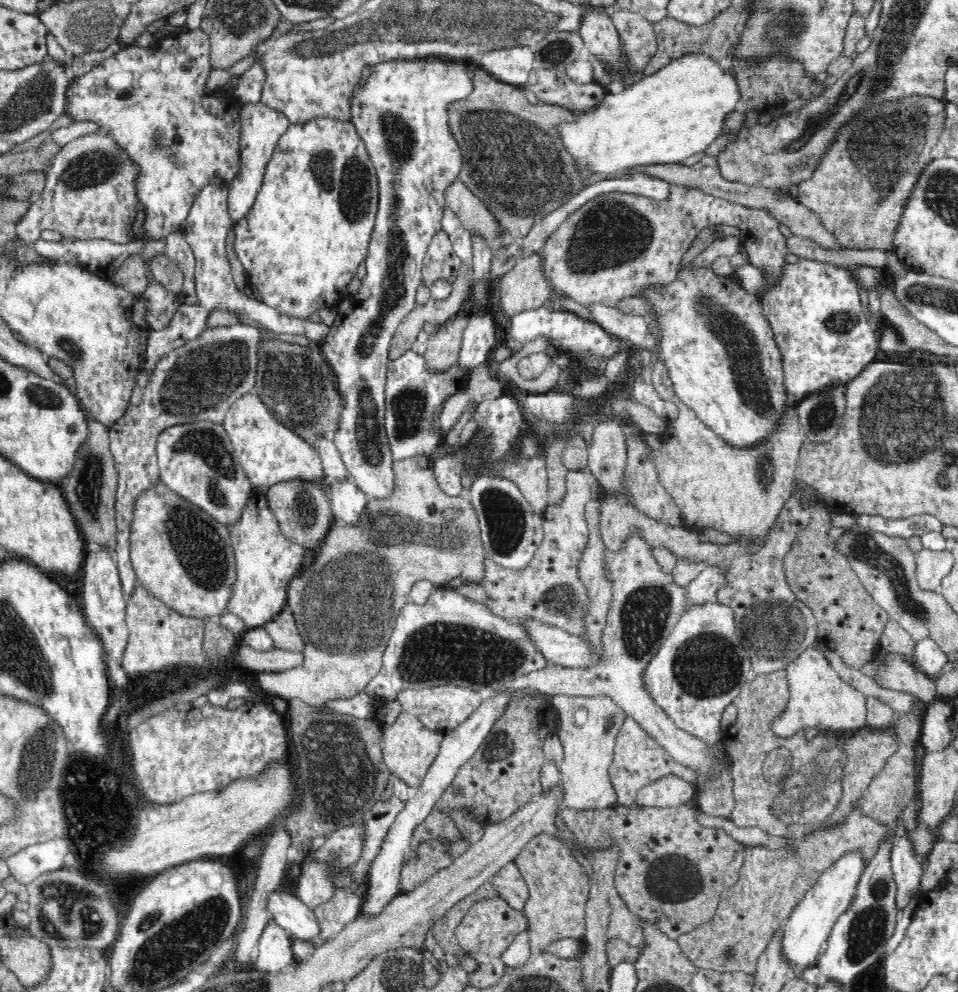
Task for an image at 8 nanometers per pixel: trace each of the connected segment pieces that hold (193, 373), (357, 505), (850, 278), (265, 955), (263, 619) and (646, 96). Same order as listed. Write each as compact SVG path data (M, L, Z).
M238 323L229 327L213 327L199 334L194 340L184 343L170 350L164 358L160 358L154 366L154 376L149 378L148 386L144 388L142 404L128 404L125 412L116 420L114 426L109 427L109 449L113 456L118 484L115 498L115 522L116 542L114 543L113 560L117 566L122 588L126 598L132 594L132 588L138 583L136 573L130 562L130 526L133 524L132 504L136 502L136 496L153 483L161 482L156 454L156 438L164 426L172 426L172 422L196 422L196 418L208 418L210 422L224 422L224 414L228 412L228 406L236 402L242 394L253 391L256 382L256 370L259 362L259 344L263 341L264 332L256 326L242 325Z
M350 478L329 480L330 506L334 517L353 526L357 519L362 519L366 495Z
M803 259L802 262L782 267L781 278L770 284L768 279L764 279L764 271L760 267L748 263L738 270L744 289L757 296L761 313L772 327L773 337L780 351L780 364L784 368L785 388L795 399L795 405L806 396L829 387L847 386L881 352L878 348L879 335L870 326L871 322L862 308L857 280L850 271L828 262Z
M271 917L258 940L257 948L252 966L257 972L278 974L294 963L291 936Z
M256 486L252 488L248 504L240 512L241 518L227 527L236 561L236 582L232 584L232 594L228 596L226 606L229 612L246 623L247 628L264 627L287 606L288 582L292 582L296 570L304 564L304 548L283 534L268 506L267 497L260 495Z
M686 54L674 58L662 70L644 76L628 88L606 92L602 102L590 110L577 113L573 121L553 127L563 148L575 158L575 168L583 172L615 176L632 170L634 166L660 163L683 163L686 158L705 151L722 133L725 118L741 105L741 94L734 69L716 62L707 54Z

